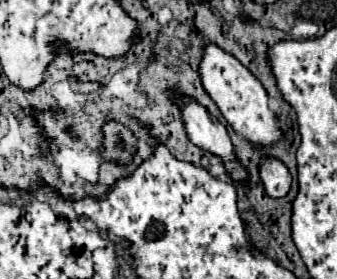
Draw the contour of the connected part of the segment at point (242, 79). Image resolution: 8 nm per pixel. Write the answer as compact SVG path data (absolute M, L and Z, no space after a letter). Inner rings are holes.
M211 44L209 48L205 48L199 72L201 72L203 88L217 102L219 110L223 112L223 116L239 136L249 140L259 150L273 146L277 140L283 138L283 132L279 128L279 116L267 104L269 102L267 90L237 58L229 56L227 52ZM257 102L261 102L259 108L257 108Z

